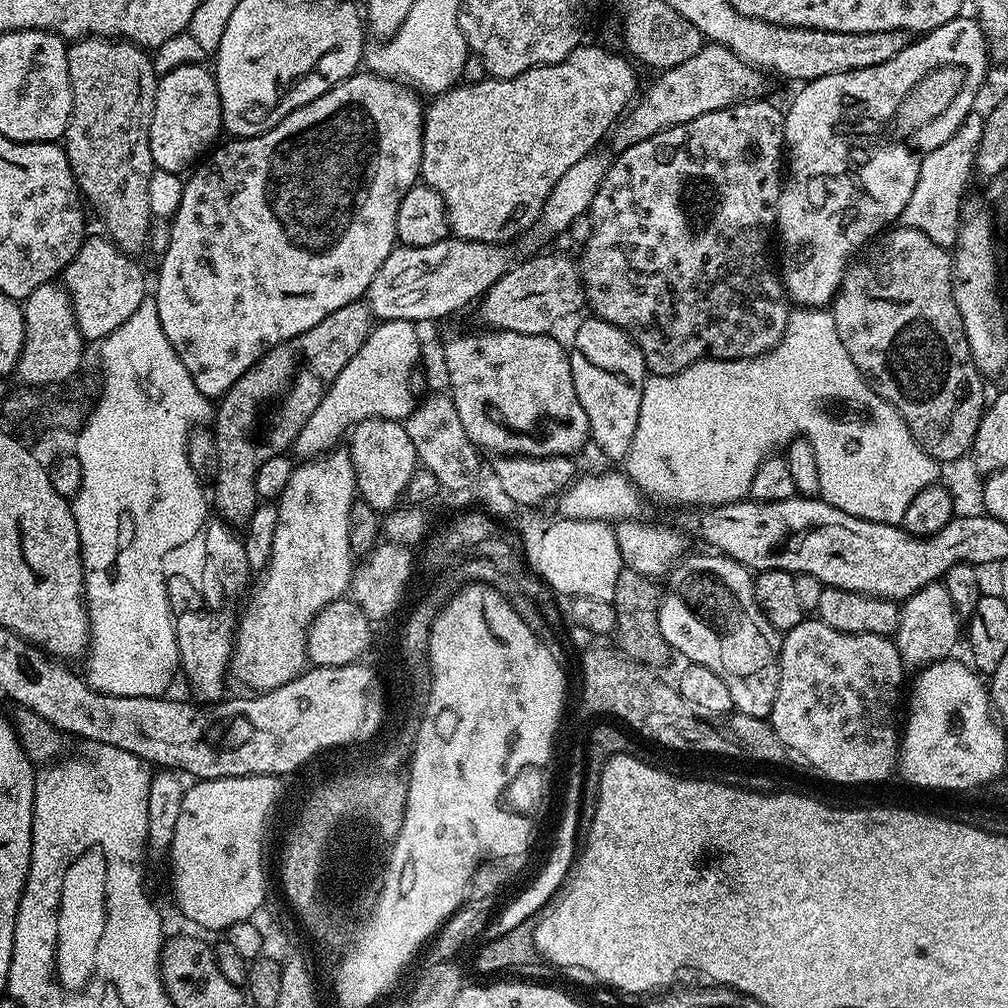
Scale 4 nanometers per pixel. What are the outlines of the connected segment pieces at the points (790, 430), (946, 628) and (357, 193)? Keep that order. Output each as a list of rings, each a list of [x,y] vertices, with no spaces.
[[[793,307],[788,314],[786,330],[782,338],[768,352],[754,358],[741,360],[699,360],[673,376],[649,375],[642,390],[642,410],[638,414],[638,430],[634,430],[634,442],[628,451],[626,474],[632,483],[640,489],[645,497],[652,500],[661,500],[664,504],[688,504],[684,506],[715,506],[717,504],[733,504],[735,500],[743,500],[748,496],[750,482],[754,482],[754,470],[763,460],[777,451],[779,446],[786,446],[791,440],[803,437],[814,448],[814,458],[818,462],[819,495],[828,504],[838,506],[838,510],[846,510],[846,514],[854,514],[858,518],[866,518],[883,524],[899,525],[906,514],[906,506],[910,506],[914,494],[930,484],[937,483],[937,461],[932,459],[918,446],[918,442],[910,434],[902,414],[890,406],[885,400],[868,385],[867,380],[854,366],[850,354],[846,354],[846,346],[838,338],[838,330],[834,330],[834,318],[827,307],[802,308]]]
[[[943,582],[922,586],[922,590],[918,590],[913,596],[909,596],[900,604],[900,617],[898,618],[894,639],[900,657],[908,666],[912,666],[912,664],[916,664],[915,666],[933,664],[939,660],[949,659],[955,653],[952,651],[955,650],[956,643],[959,640],[961,643],[962,640],[962,617],[954,610],[954,602],[950,602],[950,594],[946,594],[946,586]]]
[[[357,71],[355,76],[338,82],[326,90],[326,94],[314,98],[314,102],[286,114],[286,118],[269,132],[229,139],[229,144],[220,149],[217,147],[203,161],[205,164],[185,182],[172,229],[168,232],[168,245],[160,260],[154,299],[158,318],[162,318],[162,330],[166,330],[166,338],[170,338],[170,346],[174,346],[178,358],[182,358],[182,366],[190,370],[190,378],[194,378],[194,386],[198,386],[203,396],[224,396],[230,386],[234,386],[234,382],[238,382],[238,378],[242,378],[242,374],[246,374],[246,370],[250,370],[250,366],[258,363],[274,346],[310,330],[310,326],[318,326],[326,314],[342,310],[342,306],[361,299],[367,293],[374,274],[378,274],[382,262],[386,262],[392,249],[397,247],[398,206],[402,206],[402,198],[406,198],[408,191],[420,180],[425,105],[420,104],[419,99],[421,97],[413,89],[397,81],[387,80],[375,72]]]

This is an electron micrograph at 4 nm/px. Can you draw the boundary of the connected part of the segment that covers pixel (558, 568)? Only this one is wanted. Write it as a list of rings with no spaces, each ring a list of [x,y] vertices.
[[[532,518],[521,524],[518,532],[525,563],[560,594],[611,601],[618,574],[623,568],[615,529],[602,520],[556,520],[545,529],[538,528]]]

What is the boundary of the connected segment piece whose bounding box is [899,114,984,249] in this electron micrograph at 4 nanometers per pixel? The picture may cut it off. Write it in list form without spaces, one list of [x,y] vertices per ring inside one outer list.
[[[969,114],[965,118],[964,124],[955,132],[953,136],[938,150],[930,150],[920,164],[918,170],[918,182],[914,182],[914,194],[910,194],[910,202],[906,202],[906,210],[902,210],[899,223],[905,228],[922,230],[930,242],[938,242],[938,246],[951,249],[956,242],[956,227],[960,224],[960,206],[963,203],[966,191],[964,186],[968,182],[968,175],[973,175],[976,167],[976,147],[978,141],[982,138],[982,126],[984,125],[984,116],[978,114]]]

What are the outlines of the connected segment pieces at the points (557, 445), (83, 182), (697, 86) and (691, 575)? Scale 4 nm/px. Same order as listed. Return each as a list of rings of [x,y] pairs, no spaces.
[[[479,330],[480,332],[468,332],[465,336],[456,336],[444,348],[444,368],[448,371],[448,384],[452,387],[450,397],[459,420],[462,421],[463,429],[480,450],[492,452],[502,456],[570,456],[575,457],[576,451],[585,443],[589,443],[588,419],[586,410],[578,402],[578,394],[574,394],[574,378],[570,370],[568,352],[555,340],[555,335],[545,334],[535,336],[534,334],[518,334],[517,332],[497,332],[495,330]]]
[[[85,36],[67,45],[68,49],[68,73],[70,74],[70,86],[72,87],[72,113],[68,119],[68,128],[62,137],[62,147],[68,153],[68,161],[72,167],[72,173],[76,176],[76,183],[82,193],[83,199],[89,205],[96,204],[96,212],[104,223],[103,231],[112,243],[129,254],[137,254],[144,248],[148,240],[148,231],[152,228],[152,174],[154,167],[151,158],[150,138],[148,128],[151,125],[152,111],[155,108],[155,94],[158,75],[153,64],[153,57],[139,44],[131,43],[119,38],[107,36]]]
[[[711,42],[705,43],[698,54],[694,54],[694,58],[686,58],[686,62],[678,66],[663,69],[657,76],[660,77],[649,86],[648,93],[644,97],[641,95],[631,105],[627,115],[615,125],[610,141],[612,140],[616,150],[634,146],[664,128],[672,128],[702,114],[710,114],[714,110],[729,108],[731,104],[743,104],[745,100],[765,95],[765,73],[742,62],[742,58],[738,58],[738,54],[734,54],[729,48]]]
[[[685,555],[667,573],[668,585],[663,585],[660,598],[662,638],[666,638],[673,653],[681,652],[687,663],[701,664],[708,670],[714,670],[714,674],[718,674],[718,678],[726,682],[735,711],[750,714],[754,718],[771,717],[772,703],[778,690],[781,633],[770,626],[766,614],[762,614],[758,606],[753,573],[728,556],[708,555],[712,556]]]

